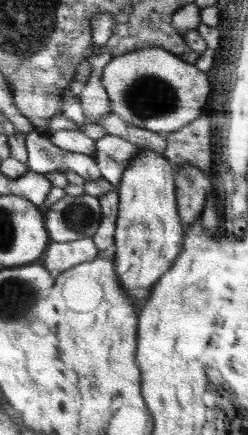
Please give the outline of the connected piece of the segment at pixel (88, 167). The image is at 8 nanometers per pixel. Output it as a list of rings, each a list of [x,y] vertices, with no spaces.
[[[34,130],[26,135],[27,162],[31,171],[41,174],[67,170],[73,171],[87,180],[101,180],[102,174],[92,156],[67,152],[54,146],[49,135]]]

